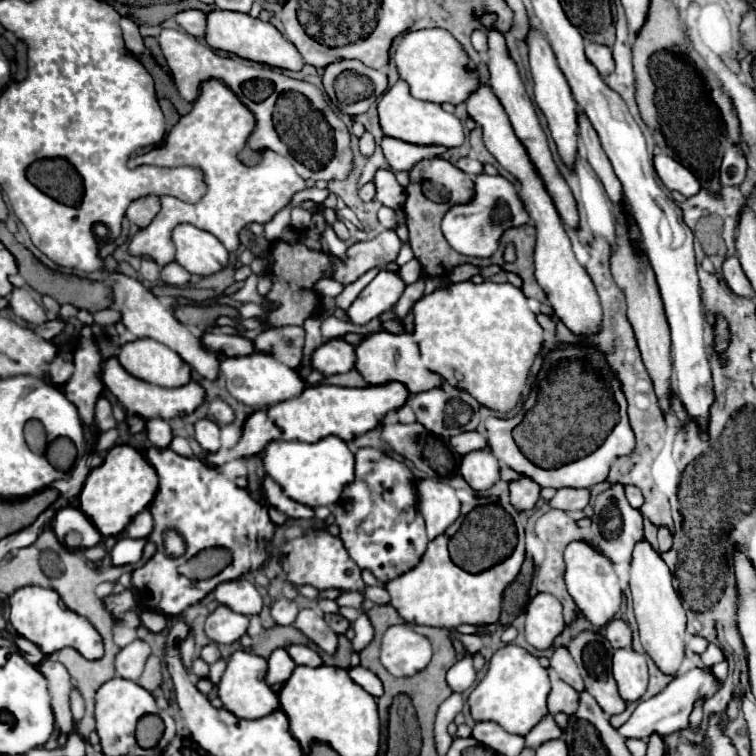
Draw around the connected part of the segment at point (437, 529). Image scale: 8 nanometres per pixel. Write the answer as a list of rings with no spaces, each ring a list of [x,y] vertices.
[[[423,479],[417,485],[421,513],[427,523],[429,539],[445,533],[445,529],[459,517],[461,501],[451,485],[435,479]]]

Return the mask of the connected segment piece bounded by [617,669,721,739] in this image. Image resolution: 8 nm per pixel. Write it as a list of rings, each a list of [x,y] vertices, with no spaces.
[[[691,669],[691,671],[685,671],[681,675],[677,675],[663,693],[647,699],[647,701],[641,701],[637,705],[637,709],[633,711],[633,715],[629,717],[627,723],[623,723],[617,731],[627,737],[627,739],[647,739],[651,733],[659,733],[663,737],[675,733],[675,731],[681,731],[687,727],[687,717],[693,709],[693,703],[701,697],[711,697],[713,693],[717,693],[721,685],[717,683],[717,679],[711,675],[709,669]]]

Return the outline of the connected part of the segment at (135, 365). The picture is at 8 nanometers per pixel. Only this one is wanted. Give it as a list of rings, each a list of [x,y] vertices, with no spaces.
[[[149,337],[125,343],[117,359],[133,377],[159,387],[181,387],[191,381],[191,367],[173,349]]]

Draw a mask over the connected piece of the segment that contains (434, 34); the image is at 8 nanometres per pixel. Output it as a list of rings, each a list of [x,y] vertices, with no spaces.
[[[421,29],[405,33],[393,59],[397,63],[401,79],[409,83],[411,95],[423,101],[459,105],[465,103],[481,85],[481,75],[477,69],[467,67],[467,51],[447,29]]]

